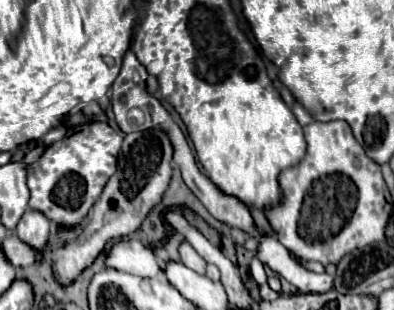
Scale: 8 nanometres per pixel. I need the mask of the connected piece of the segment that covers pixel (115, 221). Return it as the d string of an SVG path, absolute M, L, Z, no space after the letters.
M136 131L124 137L122 151L118 155L118 169L106 183L102 195L94 203L94 207L88 213L86 223L82 229L78 229L78 235L74 241L70 241L66 247L60 247L50 253L50 261L54 267L54 273L62 285L72 283L84 267L88 267L98 255L104 253L104 247L110 239L130 235L134 233L148 211L160 203L164 191L168 189L170 175L172 175L172 145L162 131Z

